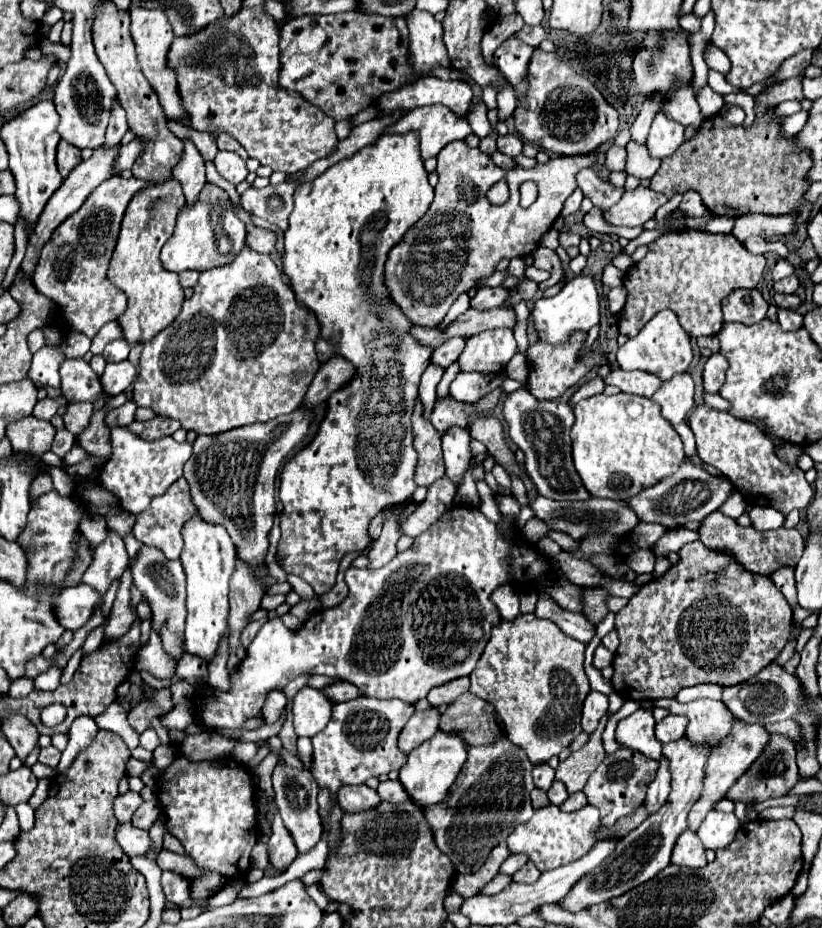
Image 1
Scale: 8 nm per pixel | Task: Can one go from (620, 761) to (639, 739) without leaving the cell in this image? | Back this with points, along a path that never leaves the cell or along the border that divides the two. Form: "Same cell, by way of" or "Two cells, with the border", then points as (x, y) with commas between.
Two cells, with the border (622, 747), (627, 747), (636, 750), (637, 752), (641, 752), (641, 754), (644, 754), (646, 757), (652, 758), (654, 761), (657, 761), (659, 763)

